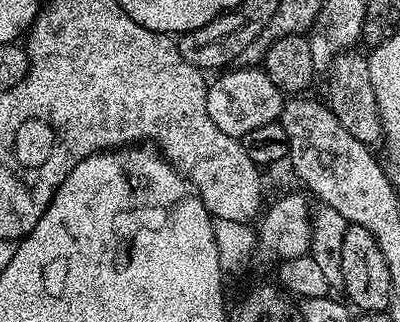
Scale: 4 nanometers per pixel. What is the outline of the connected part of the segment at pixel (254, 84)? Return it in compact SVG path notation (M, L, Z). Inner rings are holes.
M229 68L218 73L217 78L207 86L207 116L215 120L219 132L227 132L227 136L242 138L247 132L259 128L262 124L271 124L281 117L283 95L281 89L265 75L261 68Z

